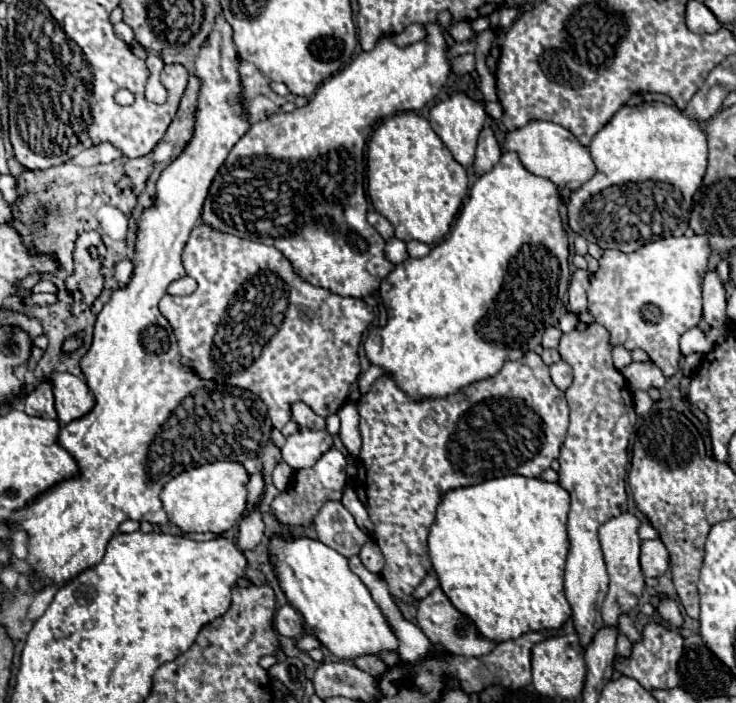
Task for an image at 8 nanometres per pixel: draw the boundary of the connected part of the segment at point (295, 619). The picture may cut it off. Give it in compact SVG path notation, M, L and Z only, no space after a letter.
M283 605L283 607L277 609L277 613L275 613L275 627L285 637L297 639L297 637L303 635L301 615L291 605Z

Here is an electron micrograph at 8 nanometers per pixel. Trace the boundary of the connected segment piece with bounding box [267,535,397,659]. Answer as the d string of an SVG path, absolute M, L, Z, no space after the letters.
M273 535L267 543L269 559L273 565L273 573L279 581L281 591L289 599L289 603L303 615L305 623L313 629L313 635L337 657L341 659L353 659L365 653L379 653L385 649L397 649L397 637L393 629L387 625L381 609L375 605L369 589L361 583L361 579L349 569L347 559L337 553L335 549L327 547L321 541L309 539L309 537L297 537L297 539L283 539L281 535Z

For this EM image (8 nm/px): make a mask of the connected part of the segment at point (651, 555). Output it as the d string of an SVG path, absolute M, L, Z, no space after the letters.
M661 539L641 541L641 571L645 577L659 577L669 567L669 553Z

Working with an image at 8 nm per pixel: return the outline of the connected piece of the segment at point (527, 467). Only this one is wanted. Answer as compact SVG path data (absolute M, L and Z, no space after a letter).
M533 351L525 353L517 361L507 361L497 375L471 383L463 387L463 391L445 399L413 401L397 387L393 379L379 377L371 391L359 399L357 409L361 417L359 431L363 445L359 451L355 493L373 521L371 539L379 545L385 557L381 575L389 583L391 595L407 603L413 601L413 589L427 577L431 569L427 533L435 521L435 509L441 497L449 489L477 485L493 477L505 477L513 473L539 477L545 469L549 469L551 461L559 457L559 449L569 427L565 393L555 387L549 377L549 367Z

